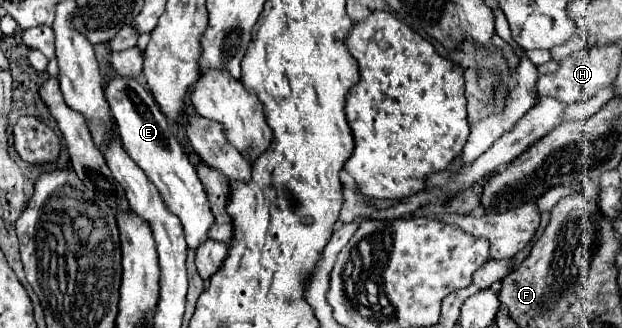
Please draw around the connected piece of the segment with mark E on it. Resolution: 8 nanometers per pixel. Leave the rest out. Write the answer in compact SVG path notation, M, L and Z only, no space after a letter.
M115 77L113 81L109 81L105 93L107 93L107 103L111 105L111 113L119 125L119 139L123 149L143 169L147 179L157 187L165 207L179 217L187 247L195 251L209 239L207 233L213 227L215 217L209 209L209 201L197 177L197 171L191 167L187 153L183 151L175 133L171 131L167 117L163 117L153 95L135 79Z

